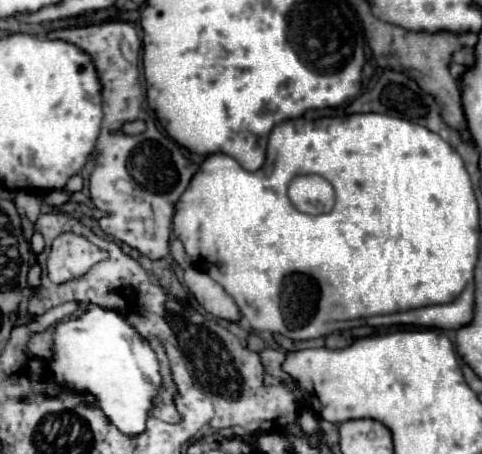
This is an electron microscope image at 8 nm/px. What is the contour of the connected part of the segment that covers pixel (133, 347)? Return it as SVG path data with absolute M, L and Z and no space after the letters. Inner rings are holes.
M90 303L80 317L60 321L52 333L52 359L48 359L48 367L52 371L50 379L58 387L66 387L68 391L78 395L86 393L94 395L96 405L104 411L106 419L120 433L128 437L138 437L146 431L146 421L150 419L150 411L154 409L156 397L160 397L160 387L162 387L160 361L150 341L144 339L140 331L134 325L130 325L122 315L118 315L118 311Z

